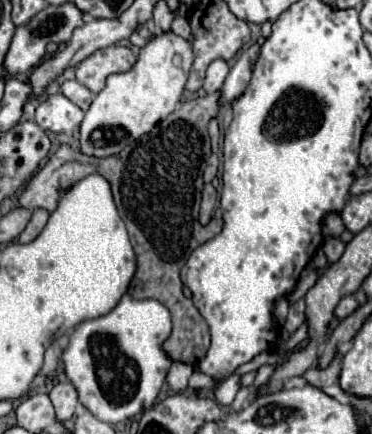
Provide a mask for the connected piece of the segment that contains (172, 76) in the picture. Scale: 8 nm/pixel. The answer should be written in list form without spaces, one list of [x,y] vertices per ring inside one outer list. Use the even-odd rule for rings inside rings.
[[[163,32],[149,40],[149,44],[141,48],[135,66],[129,72],[111,74],[107,78],[107,86],[91,102],[81,122],[79,150],[87,156],[107,158],[119,154],[131,138],[137,140],[151,132],[153,126],[165,120],[181,100],[191,64],[193,50],[185,38],[173,32]],[[175,56],[179,56],[179,60],[173,60]]]

